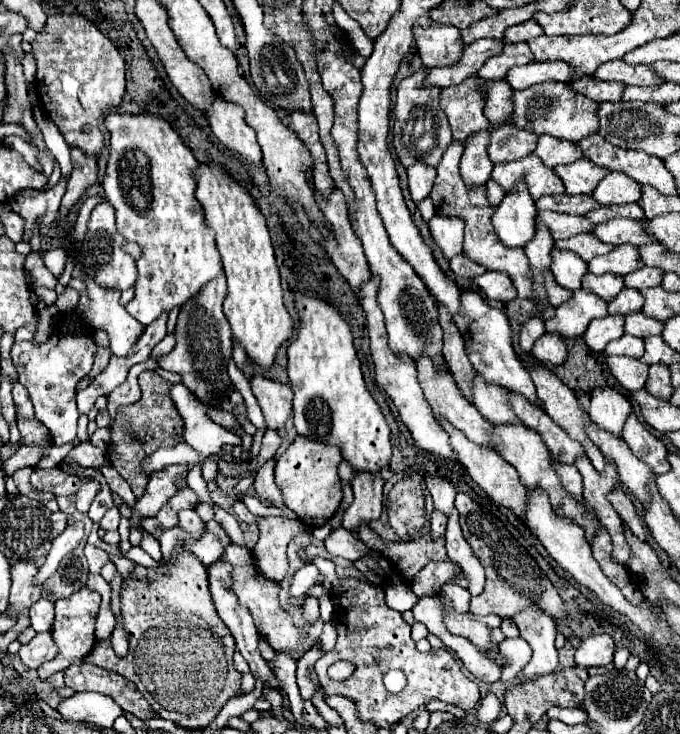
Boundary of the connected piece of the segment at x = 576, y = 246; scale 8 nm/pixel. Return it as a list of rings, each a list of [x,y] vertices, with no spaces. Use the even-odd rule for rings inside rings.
[[[577,234],[569,240],[557,240],[555,242],[557,250],[569,250],[575,252],[577,256],[581,256],[585,262],[591,262],[597,254],[607,254],[613,246],[609,244],[601,244],[601,240],[597,240],[593,234]]]

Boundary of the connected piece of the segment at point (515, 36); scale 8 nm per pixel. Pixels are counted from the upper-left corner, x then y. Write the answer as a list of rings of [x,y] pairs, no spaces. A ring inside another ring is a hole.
[[[527,20],[523,24],[517,24],[517,26],[511,26],[505,30],[505,42],[527,42],[531,38],[537,38],[543,34],[543,28],[533,22],[533,20]]]

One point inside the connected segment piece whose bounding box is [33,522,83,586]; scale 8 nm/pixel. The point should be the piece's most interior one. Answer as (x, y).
(71, 536)

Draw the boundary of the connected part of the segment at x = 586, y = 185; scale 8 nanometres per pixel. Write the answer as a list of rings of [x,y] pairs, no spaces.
[[[579,158],[577,162],[555,166],[553,172],[563,180],[567,194],[591,194],[593,188],[599,184],[601,178],[605,178],[609,170],[593,164],[591,160]]]

